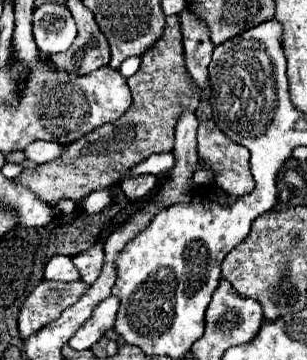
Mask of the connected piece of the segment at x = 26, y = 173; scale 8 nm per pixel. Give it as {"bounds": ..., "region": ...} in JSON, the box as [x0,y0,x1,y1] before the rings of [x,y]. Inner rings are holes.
{"bounds":[16,17,200,203],"region":[[[166,17],[162,37],[142,55],[140,69],[128,77],[132,91],[132,105],[114,123],[96,127],[90,135],[70,143],[62,157],[38,169],[24,169],[16,179],[32,189],[42,201],[56,203],[60,199],[80,201],[96,189],[104,189],[126,175],[134,165],[148,159],[152,153],[170,153],[174,147],[174,127],[182,111],[196,111],[200,103],[200,91],[194,87],[186,67],[178,17]]]}

